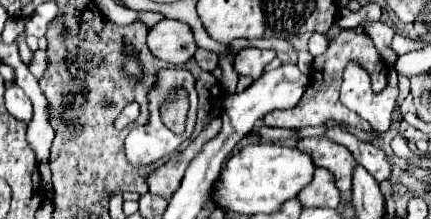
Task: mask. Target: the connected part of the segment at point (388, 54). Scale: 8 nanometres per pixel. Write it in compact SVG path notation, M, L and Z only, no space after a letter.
M370 22L364 24L364 32L374 40L376 50L380 52L380 56L384 58L384 62L388 64L390 70L394 70L394 64L398 60L398 54L392 50L392 38L394 38L394 30L382 22Z

